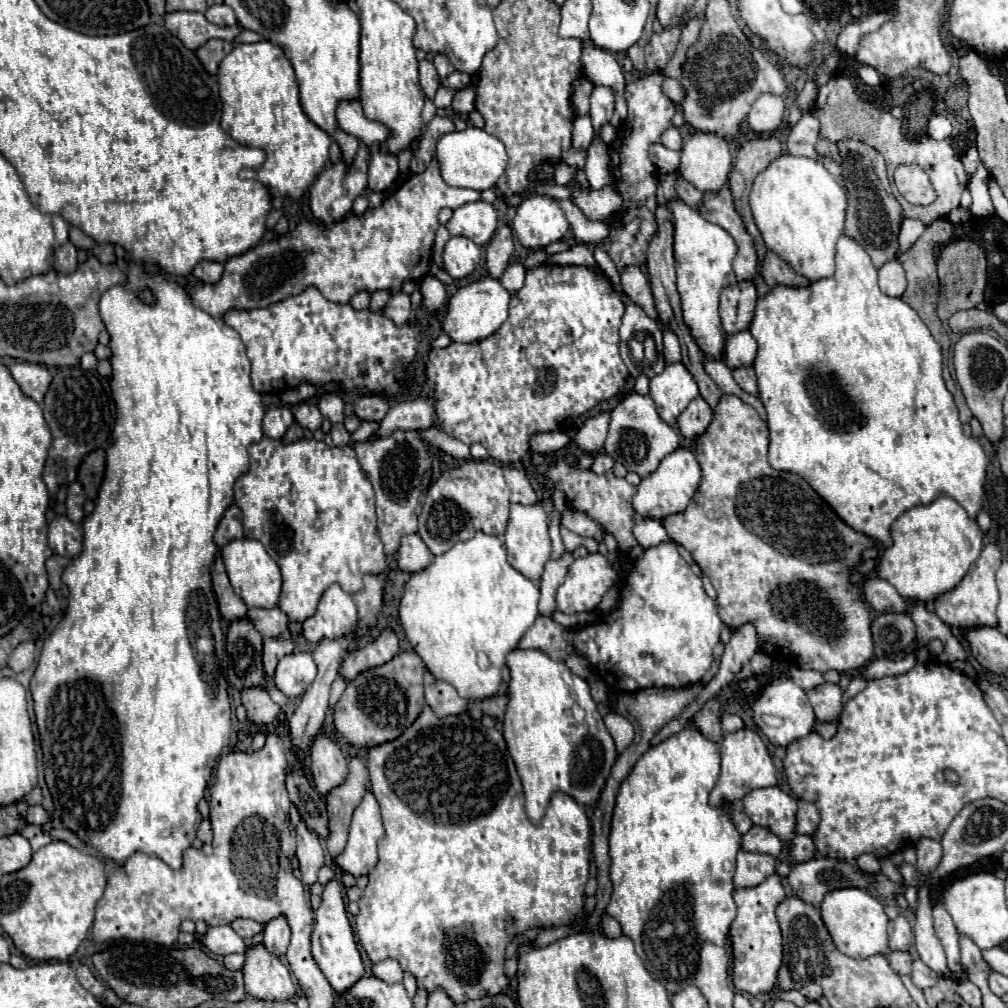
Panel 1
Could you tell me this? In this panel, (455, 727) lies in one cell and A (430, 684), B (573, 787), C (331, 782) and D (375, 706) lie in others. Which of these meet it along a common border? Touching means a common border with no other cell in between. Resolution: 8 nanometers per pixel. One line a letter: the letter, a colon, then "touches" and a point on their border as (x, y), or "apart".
A: touches (442, 717)
B: touches (523, 792)
C: apart
D: touches (400, 735)

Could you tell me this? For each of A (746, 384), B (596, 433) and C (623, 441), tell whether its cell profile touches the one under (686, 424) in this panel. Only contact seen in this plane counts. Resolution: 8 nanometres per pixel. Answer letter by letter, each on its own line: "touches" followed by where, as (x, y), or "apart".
A: apart
B: apart
C: touches (678, 433)

